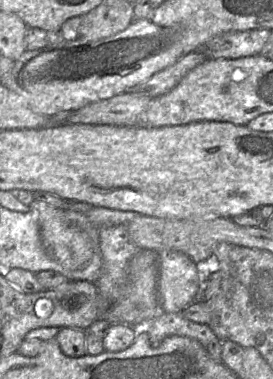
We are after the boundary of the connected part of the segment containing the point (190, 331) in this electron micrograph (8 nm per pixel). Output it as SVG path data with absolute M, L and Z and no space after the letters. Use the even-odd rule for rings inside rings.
M163 312L146 324L144 328L147 330L153 346L158 346L166 337L172 335L192 338L204 347L219 340L207 324L190 321L181 313Z

